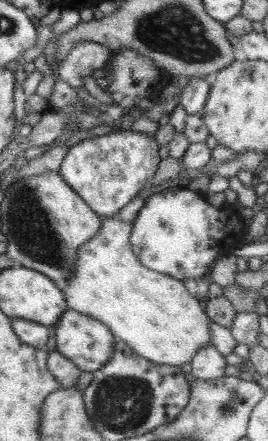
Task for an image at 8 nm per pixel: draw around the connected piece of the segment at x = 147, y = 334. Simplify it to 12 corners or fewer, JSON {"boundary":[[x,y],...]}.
{"boundary":[[102,217],[63,290],[139,356],[181,367],[212,342],[204,303],[143,266]]}

